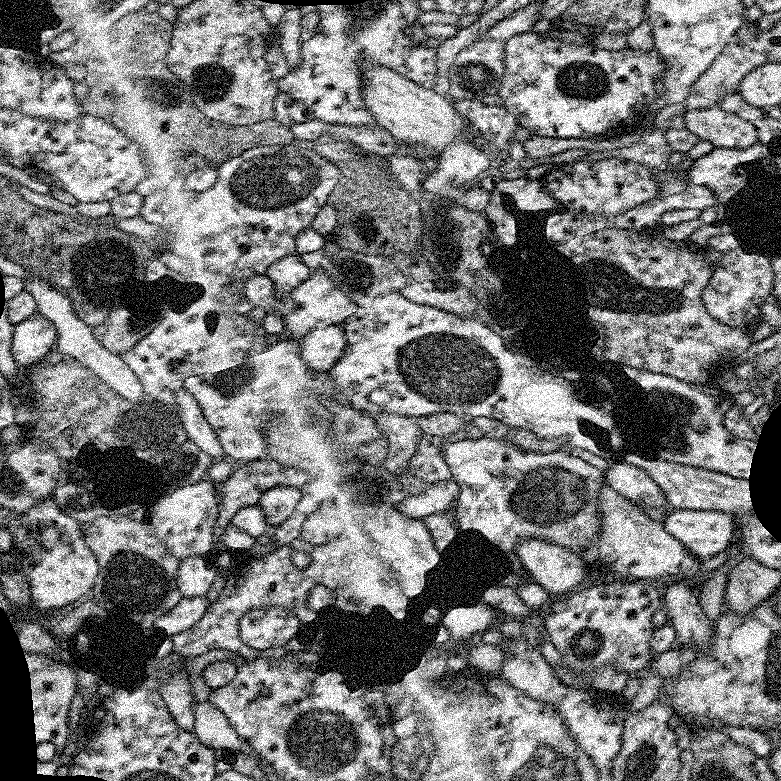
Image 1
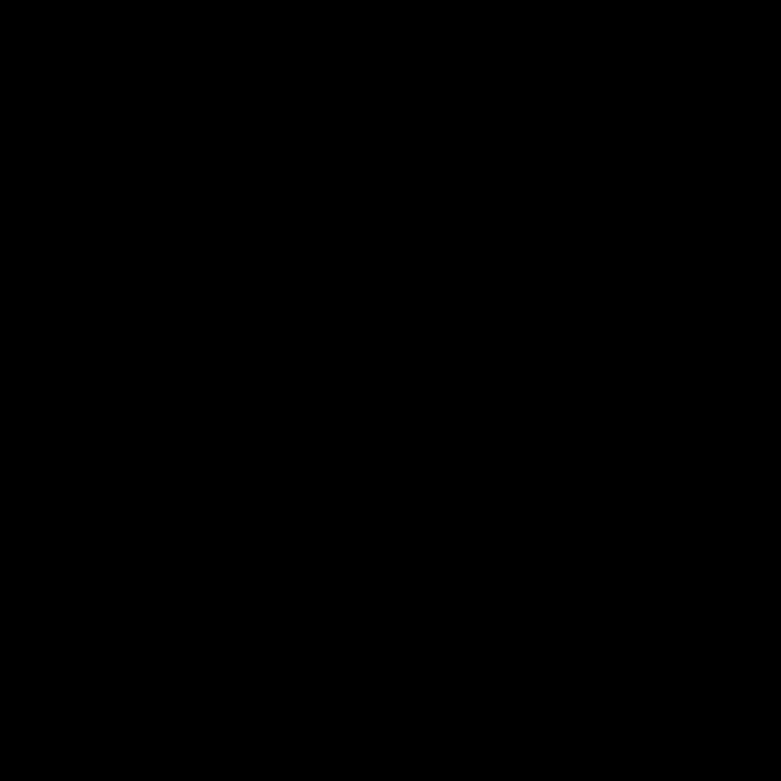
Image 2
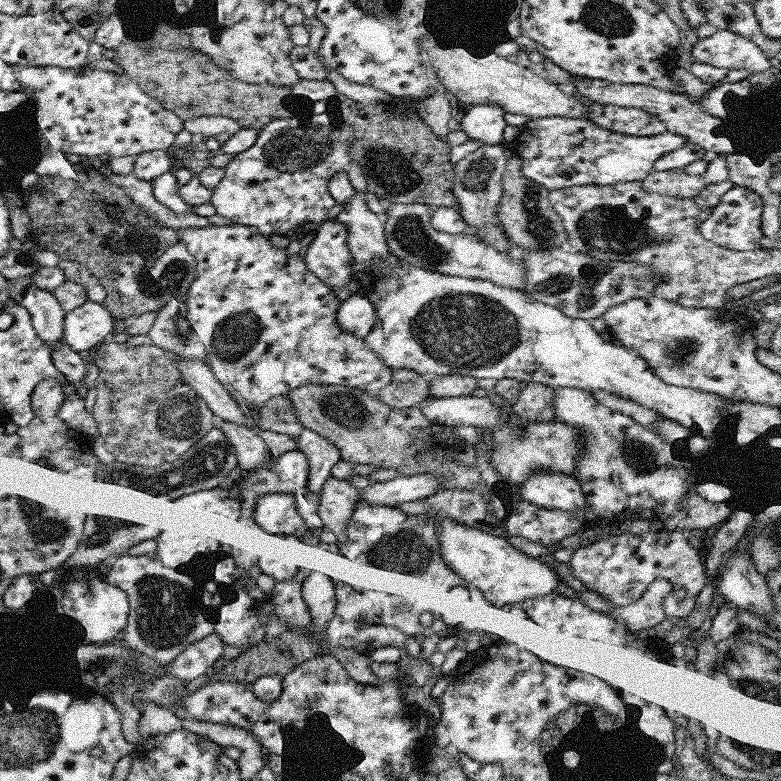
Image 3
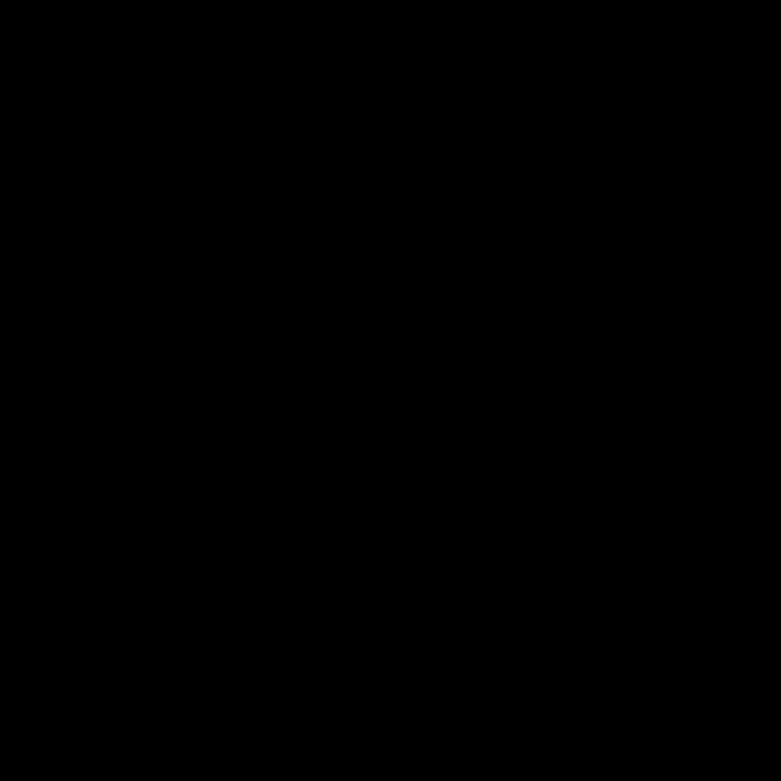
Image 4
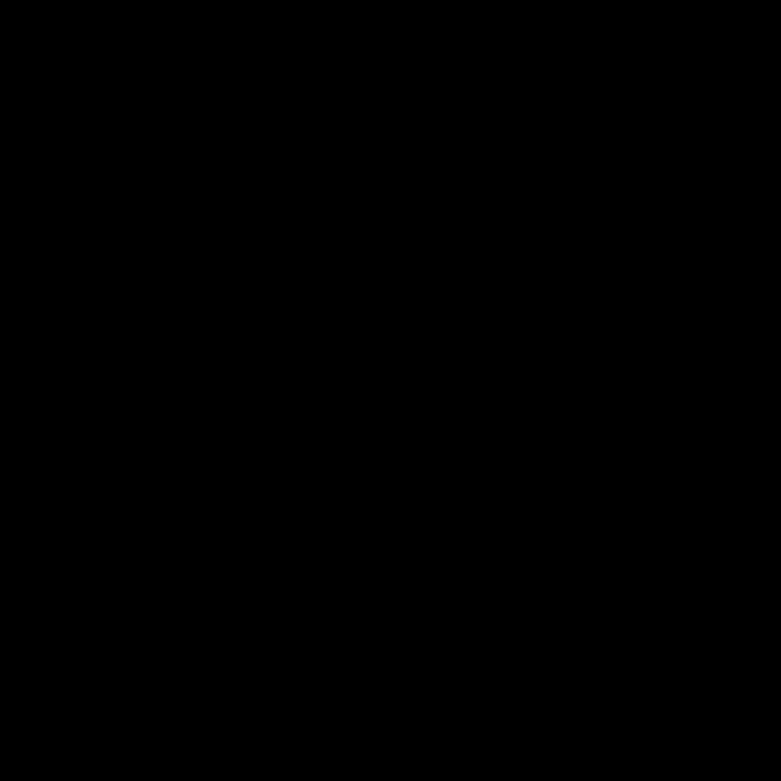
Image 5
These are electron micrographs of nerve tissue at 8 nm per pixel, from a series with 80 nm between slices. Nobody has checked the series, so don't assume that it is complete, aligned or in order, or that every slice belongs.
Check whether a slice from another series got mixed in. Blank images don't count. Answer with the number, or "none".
none

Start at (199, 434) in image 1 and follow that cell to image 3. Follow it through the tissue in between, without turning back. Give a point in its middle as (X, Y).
(250, 448)

